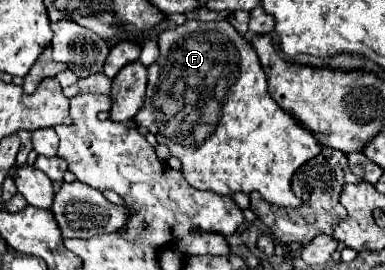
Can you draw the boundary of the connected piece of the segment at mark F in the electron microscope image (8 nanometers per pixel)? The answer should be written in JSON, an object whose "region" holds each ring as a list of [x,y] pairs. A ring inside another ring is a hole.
{"region":[[[187,21],[183,25],[177,27],[169,27],[167,31],[159,33],[157,37],[157,45],[159,45],[159,57],[153,65],[147,67],[149,71],[149,83],[147,83],[147,93],[145,93],[145,103],[139,109],[139,113],[135,115],[135,123],[147,127],[161,145],[167,145],[171,155],[177,157],[183,163],[183,177],[195,187],[195,189],[205,189],[205,191],[213,191],[219,195],[233,195],[235,191],[243,191],[243,193],[251,193],[251,191],[259,191],[263,199],[267,199],[269,203],[275,205],[283,205],[283,207],[299,207],[299,199],[295,199],[293,191],[291,191],[291,177],[293,173],[311,157],[319,155],[321,145],[315,139],[315,135],[311,135],[311,131],[307,131],[305,127],[301,127],[301,123],[293,117],[287,115],[287,111],[283,111],[269,95],[267,91],[267,77],[263,73],[263,67],[259,63],[259,57],[253,49],[253,45],[229,23],[229,21],[211,21],[211,23],[203,23],[203,21]]]}

